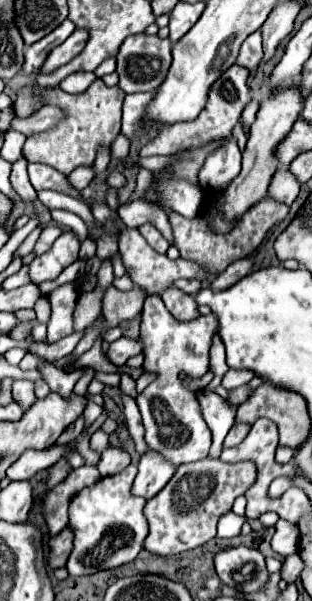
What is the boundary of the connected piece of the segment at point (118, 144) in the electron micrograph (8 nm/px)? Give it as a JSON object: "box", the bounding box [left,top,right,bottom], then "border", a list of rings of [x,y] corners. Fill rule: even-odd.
{"box":[111,134,129,160],"border":[[[117,134],[115,138],[115,144],[111,146],[111,152],[113,152],[113,158],[115,160],[125,160],[127,154],[129,154],[129,140],[123,136],[123,134]]]}

